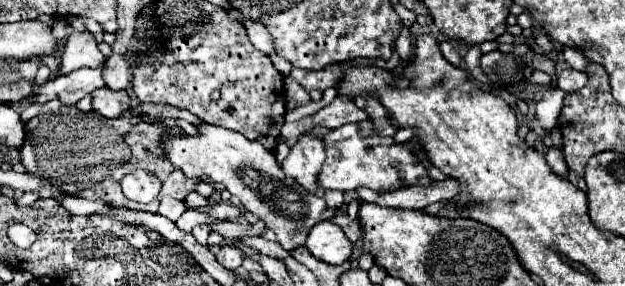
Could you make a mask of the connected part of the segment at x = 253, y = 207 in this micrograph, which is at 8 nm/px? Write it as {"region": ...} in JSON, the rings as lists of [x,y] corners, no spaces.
{"region":[[[198,122],[194,126],[198,128],[198,136],[164,134],[160,138],[160,146],[164,148],[168,160],[178,170],[182,170],[184,176],[190,176],[190,178],[196,178],[196,180],[200,180],[202,176],[208,176],[212,182],[222,184],[232,196],[236,196],[244,204],[244,208],[248,208],[252,214],[256,214],[276,234],[276,238],[278,238],[278,242],[282,244],[284,250],[294,250],[298,246],[304,246],[306,238],[308,238],[308,232],[316,224],[332,218],[334,210],[326,208],[326,202],[322,198],[318,198],[310,192],[304,192],[304,188],[300,188],[300,184],[294,184],[294,180],[288,180],[284,176],[282,168],[278,166],[276,156],[272,152],[268,152],[262,144],[256,144],[254,140],[248,140],[240,132],[226,130],[222,126],[212,126],[212,124],[206,124],[206,122]]]}

